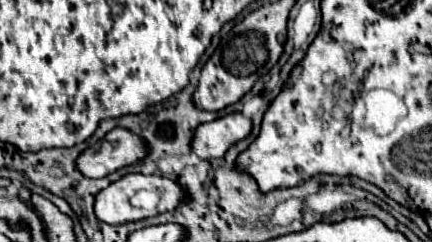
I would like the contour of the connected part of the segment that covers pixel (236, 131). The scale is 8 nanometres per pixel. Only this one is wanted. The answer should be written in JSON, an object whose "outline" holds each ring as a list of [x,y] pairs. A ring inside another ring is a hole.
{"outline":[[[235,111],[211,123],[199,125],[191,149],[201,159],[223,157],[237,141],[245,139],[251,133],[251,129],[253,129],[251,119],[245,117],[241,111]]]}

